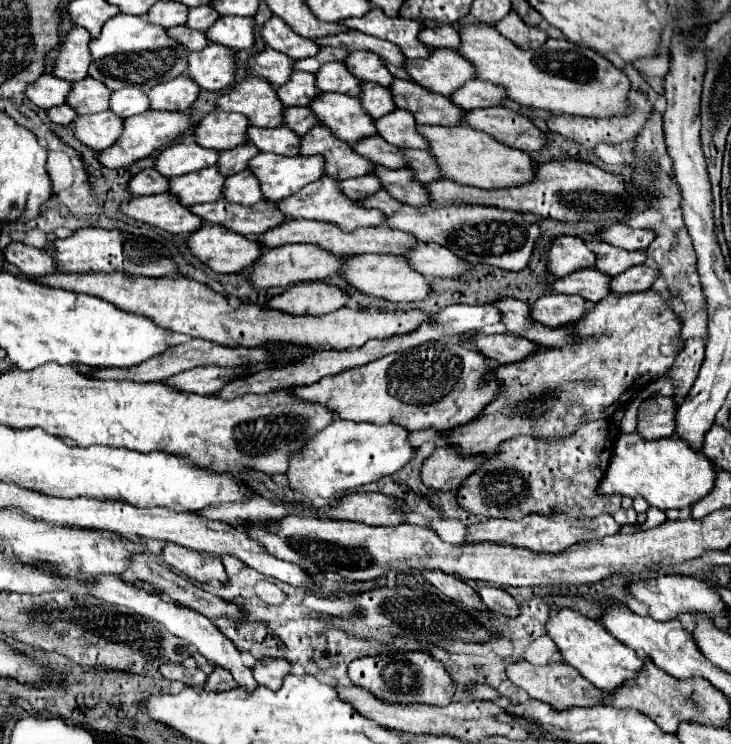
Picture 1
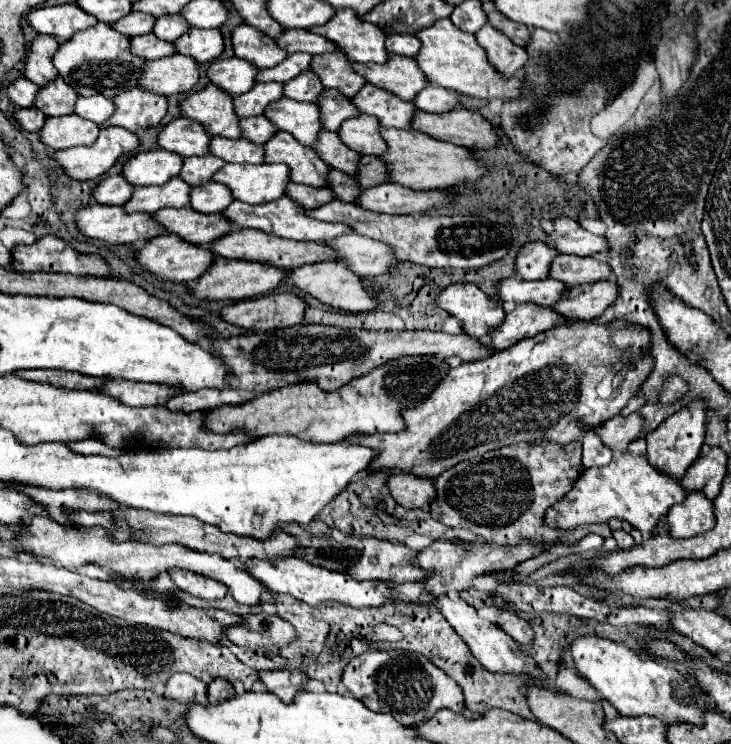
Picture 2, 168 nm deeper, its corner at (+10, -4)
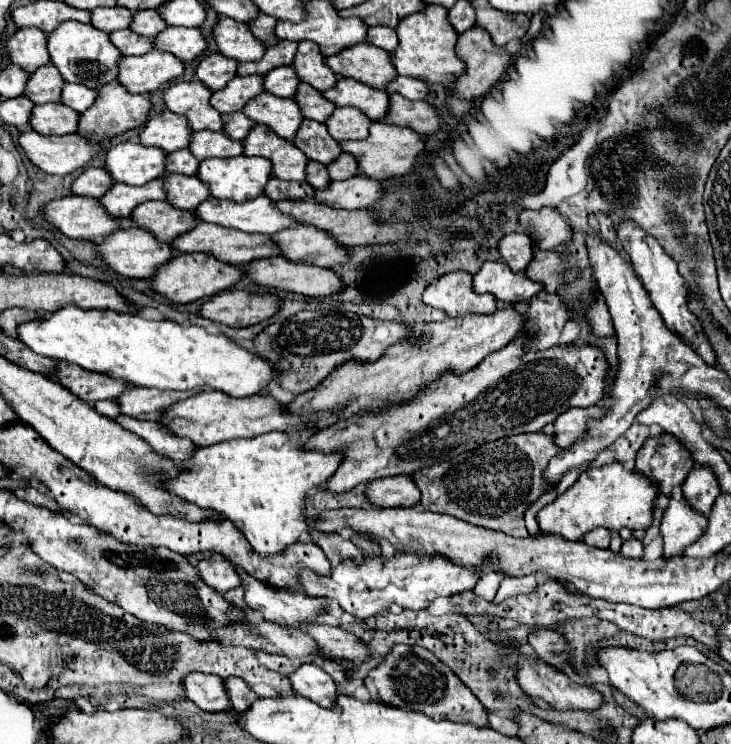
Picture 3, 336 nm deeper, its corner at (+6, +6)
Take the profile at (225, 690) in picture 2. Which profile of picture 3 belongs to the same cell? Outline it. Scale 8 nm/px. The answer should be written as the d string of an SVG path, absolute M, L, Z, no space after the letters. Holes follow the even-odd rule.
M227 678L225 686L227 686L227 694L235 712L249 710L249 706L257 700L257 694L239 678Z

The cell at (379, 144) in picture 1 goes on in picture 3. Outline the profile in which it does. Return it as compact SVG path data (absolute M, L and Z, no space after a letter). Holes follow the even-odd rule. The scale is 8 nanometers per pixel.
M303 120L301 122L301 126L299 126L299 130L293 138L293 144L309 160L315 160L315 162L321 162L321 164L329 164L341 154L337 140L333 140L329 136L329 132L325 130L325 126L317 124L315 120Z

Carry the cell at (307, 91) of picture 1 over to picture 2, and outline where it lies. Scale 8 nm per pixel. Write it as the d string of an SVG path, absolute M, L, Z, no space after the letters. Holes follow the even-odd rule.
M259 82L255 84L249 92L235 96L235 108L241 118L247 116L259 116L265 112L265 108L273 102L279 102L283 98L283 88L285 84L279 82Z

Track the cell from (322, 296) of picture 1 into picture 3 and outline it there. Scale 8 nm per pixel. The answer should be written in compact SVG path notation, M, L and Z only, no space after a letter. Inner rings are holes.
M227 290L209 298L199 316L221 322L231 328L247 328L269 320L279 310L281 300L269 294L249 294L243 290Z

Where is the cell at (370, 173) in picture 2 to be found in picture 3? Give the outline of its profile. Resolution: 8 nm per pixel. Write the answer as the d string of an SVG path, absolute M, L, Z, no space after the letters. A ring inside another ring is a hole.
M341 154L327 166L327 170L331 180L345 180L357 174L357 160L351 154Z

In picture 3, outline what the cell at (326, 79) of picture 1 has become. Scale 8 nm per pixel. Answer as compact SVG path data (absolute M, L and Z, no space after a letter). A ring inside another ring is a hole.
M291 66L271 70L263 76L263 88L275 96L293 96L297 84L299 78L295 76L295 70Z

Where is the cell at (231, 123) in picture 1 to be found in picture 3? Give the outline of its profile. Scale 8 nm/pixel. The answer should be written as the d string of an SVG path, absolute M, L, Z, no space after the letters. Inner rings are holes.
M161 112L147 120L143 132L139 134L143 146L157 146L163 152L175 152L189 146L189 124L185 118L177 118L177 114Z

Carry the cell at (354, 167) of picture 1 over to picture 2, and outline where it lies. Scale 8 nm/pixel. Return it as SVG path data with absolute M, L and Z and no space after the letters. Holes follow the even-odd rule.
M279 130L265 144L265 162L283 162L291 168L291 182L307 186L325 186L329 164L313 148L299 144L289 132Z

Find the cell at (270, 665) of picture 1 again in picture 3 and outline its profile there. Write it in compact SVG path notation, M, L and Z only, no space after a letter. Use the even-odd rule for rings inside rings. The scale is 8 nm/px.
M303 664L297 672L289 676L293 690L323 708L331 708L339 696L333 678L315 664Z

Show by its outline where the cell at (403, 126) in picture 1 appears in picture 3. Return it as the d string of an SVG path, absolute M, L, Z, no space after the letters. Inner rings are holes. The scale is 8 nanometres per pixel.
M335 108L325 122L327 132L337 140L365 140L369 136L371 120L353 108Z

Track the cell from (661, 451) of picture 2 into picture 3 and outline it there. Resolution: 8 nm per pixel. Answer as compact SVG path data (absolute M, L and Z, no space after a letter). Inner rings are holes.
M663 434L659 438L649 438L643 444L635 460L635 472L657 482L659 494L669 498L673 488L685 482L693 464L689 450L685 450L673 436Z

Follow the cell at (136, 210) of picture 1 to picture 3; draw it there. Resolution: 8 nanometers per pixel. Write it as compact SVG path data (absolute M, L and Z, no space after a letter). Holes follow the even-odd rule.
M65 196L51 200L41 208L41 214L63 236L77 240L97 242L97 238L105 238L105 234L121 228L121 222L113 222L113 218L97 206L97 198L89 196Z

